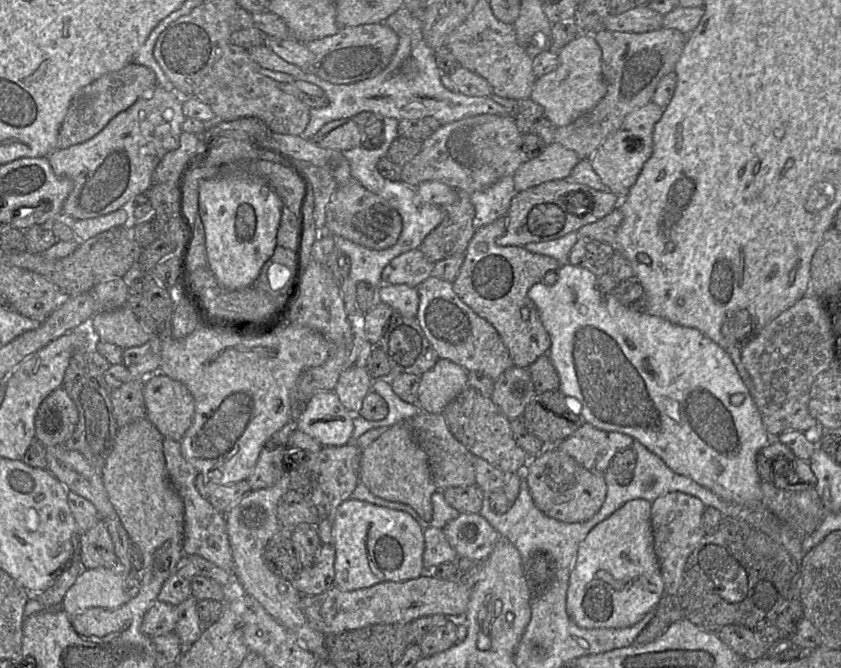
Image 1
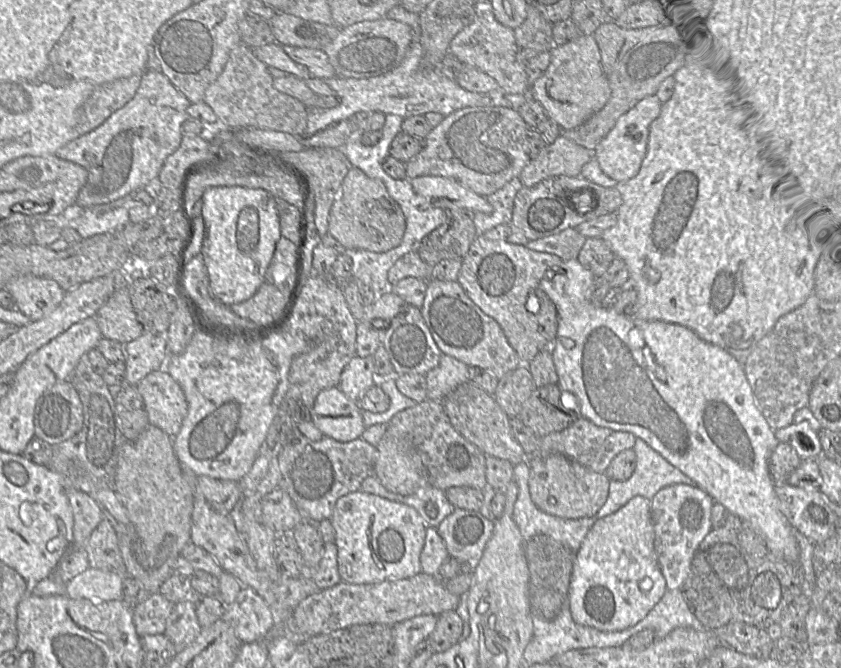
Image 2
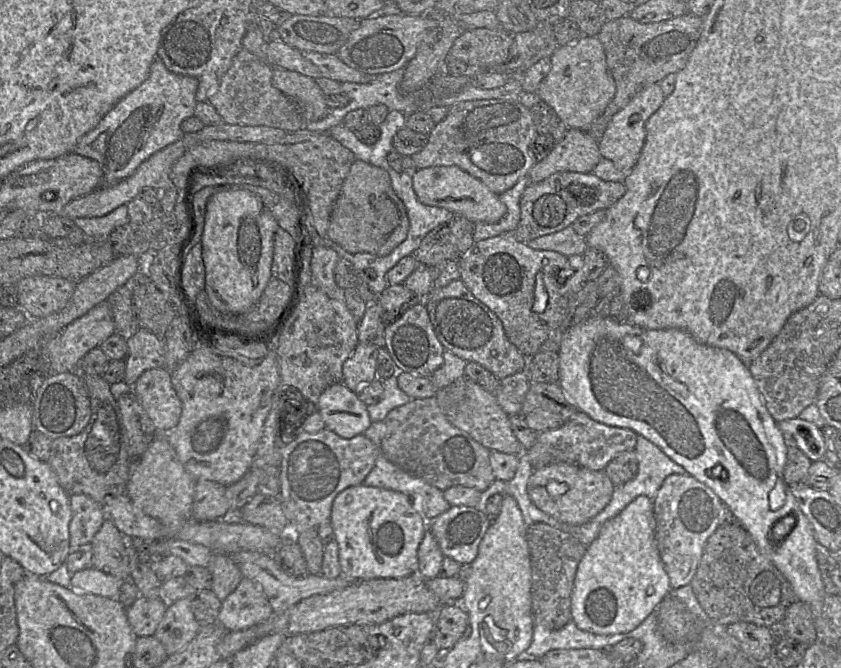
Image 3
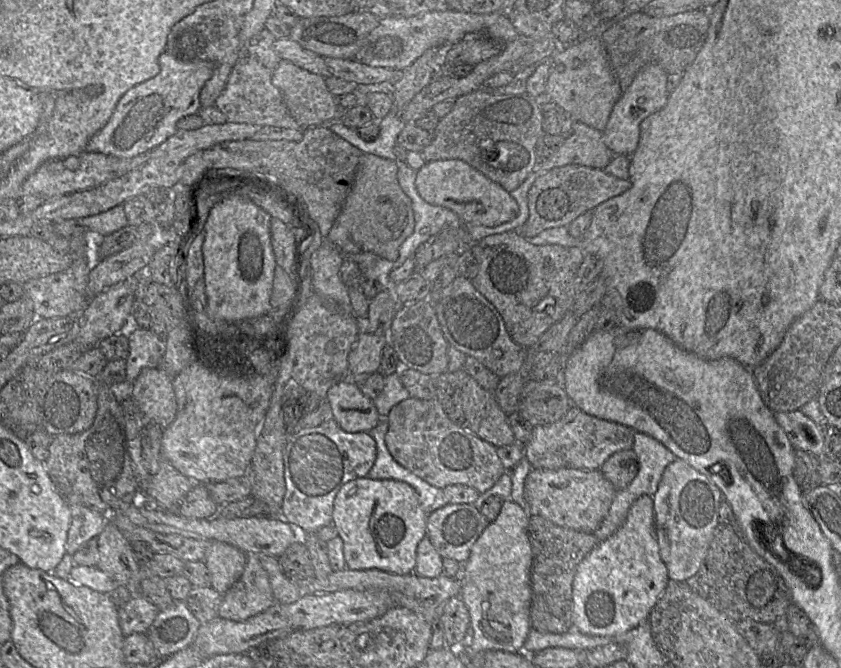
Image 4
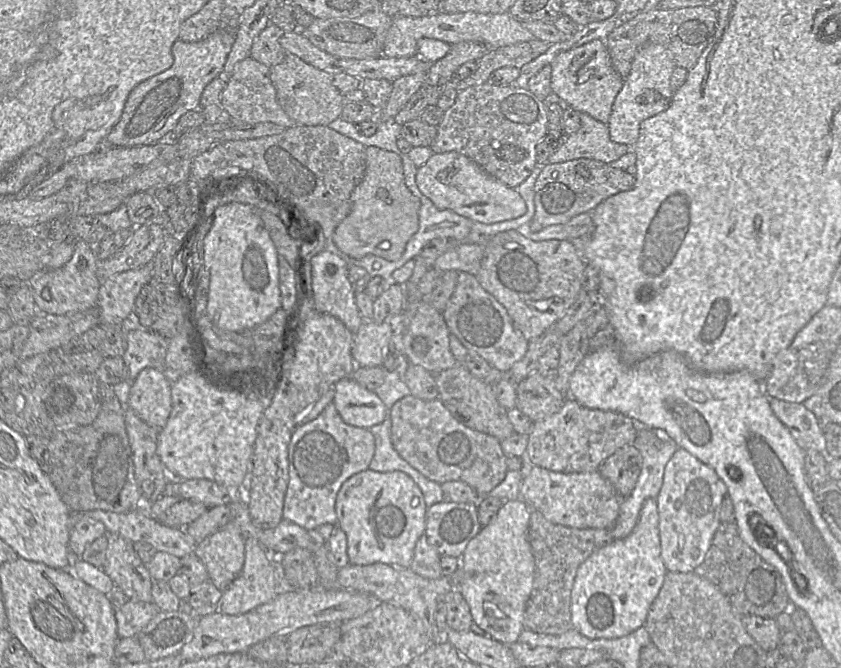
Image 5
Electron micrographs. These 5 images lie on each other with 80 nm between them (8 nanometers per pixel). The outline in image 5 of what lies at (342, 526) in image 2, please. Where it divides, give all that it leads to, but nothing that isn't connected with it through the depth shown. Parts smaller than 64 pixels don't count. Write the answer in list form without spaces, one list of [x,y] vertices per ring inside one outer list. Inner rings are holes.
[[[368,468],[348,478],[337,493],[335,511],[337,526],[347,537],[349,563],[353,565],[384,563],[409,568],[416,542],[425,534],[427,509],[421,489],[404,472],[377,472]]]

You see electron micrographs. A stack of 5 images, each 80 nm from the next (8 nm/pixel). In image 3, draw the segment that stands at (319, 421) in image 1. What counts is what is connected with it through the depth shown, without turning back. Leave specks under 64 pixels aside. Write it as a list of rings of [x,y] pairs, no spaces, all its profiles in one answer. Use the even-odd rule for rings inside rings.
[[[335,383],[321,393],[317,411],[325,428],[345,439],[363,434],[372,423],[367,405],[343,383]]]

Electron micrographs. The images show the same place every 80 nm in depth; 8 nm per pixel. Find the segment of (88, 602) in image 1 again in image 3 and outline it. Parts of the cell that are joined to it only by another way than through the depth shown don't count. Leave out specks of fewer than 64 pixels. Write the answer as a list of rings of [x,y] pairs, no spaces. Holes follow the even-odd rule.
[[[94,567],[71,575],[71,588],[78,594],[94,594],[115,598],[123,581]]]

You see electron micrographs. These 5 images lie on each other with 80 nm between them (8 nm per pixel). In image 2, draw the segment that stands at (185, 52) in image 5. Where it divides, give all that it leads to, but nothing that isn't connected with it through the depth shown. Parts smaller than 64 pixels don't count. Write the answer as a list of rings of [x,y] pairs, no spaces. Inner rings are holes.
[[[146,70],[136,94],[127,104],[115,111],[96,129],[61,147],[54,154],[55,156],[82,166],[88,173],[87,181],[78,193],[75,209],[111,204],[125,196],[132,196],[140,189],[162,185],[157,179],[159,171],[164,160],[181,144],[182,123],[190,118],[186,112],[190,104],[190,101],[173,86],[161,71]]]

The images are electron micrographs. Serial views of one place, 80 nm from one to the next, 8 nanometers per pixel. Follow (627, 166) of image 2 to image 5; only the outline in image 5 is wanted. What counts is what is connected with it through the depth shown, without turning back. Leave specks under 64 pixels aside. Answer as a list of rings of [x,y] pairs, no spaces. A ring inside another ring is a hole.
[[[647,43],[641,46],[632,61],[631,70],[620,92],[618,93],[609,118],[608,127],[612,141],[633,147],[639,139],[640,124],[645,119],[652,117],[670,106],[674,92],[670,85],[670,78],[676,67],[672,53],[664,46],[656,43]]]

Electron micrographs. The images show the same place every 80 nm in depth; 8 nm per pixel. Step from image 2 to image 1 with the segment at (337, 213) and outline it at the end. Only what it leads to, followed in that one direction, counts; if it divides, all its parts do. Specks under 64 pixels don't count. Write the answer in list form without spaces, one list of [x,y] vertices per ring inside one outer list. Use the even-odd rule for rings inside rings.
[[[354,179],[338,187],[326,207],[326,233],[340,236],[371,250],[392,247],[398,241],[401,231],[402,218],[397,210]]]

